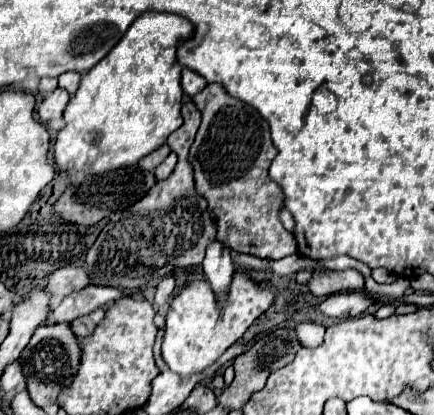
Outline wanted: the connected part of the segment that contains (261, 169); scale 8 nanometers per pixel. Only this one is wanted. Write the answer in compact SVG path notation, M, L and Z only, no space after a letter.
M207 84L203 92L193 96L193 102L203 114L201 128L197 132L197 138L189 152L189 162L195 170L195 186L201 196L209 202L209 212L215 216L217 222L217 238L223 240L229 248L233 248L239 254L251 254L267 260L279 260L297 250L297 244L293 236L283 228L279 220L279 212L285 206L283 190L277 182L269 178L269 164L277 156L277 150L271 142L269 124L267 120L249 104L233 98L227 94L223 84Z

